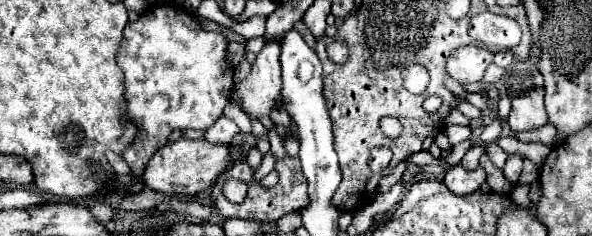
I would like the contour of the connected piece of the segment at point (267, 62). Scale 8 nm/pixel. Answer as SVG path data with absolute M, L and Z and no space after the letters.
M266 40L258 52L252 72L234 88L232 98L240 100L246 112L254 118L268 116L270 110L280 102L280 42Z

